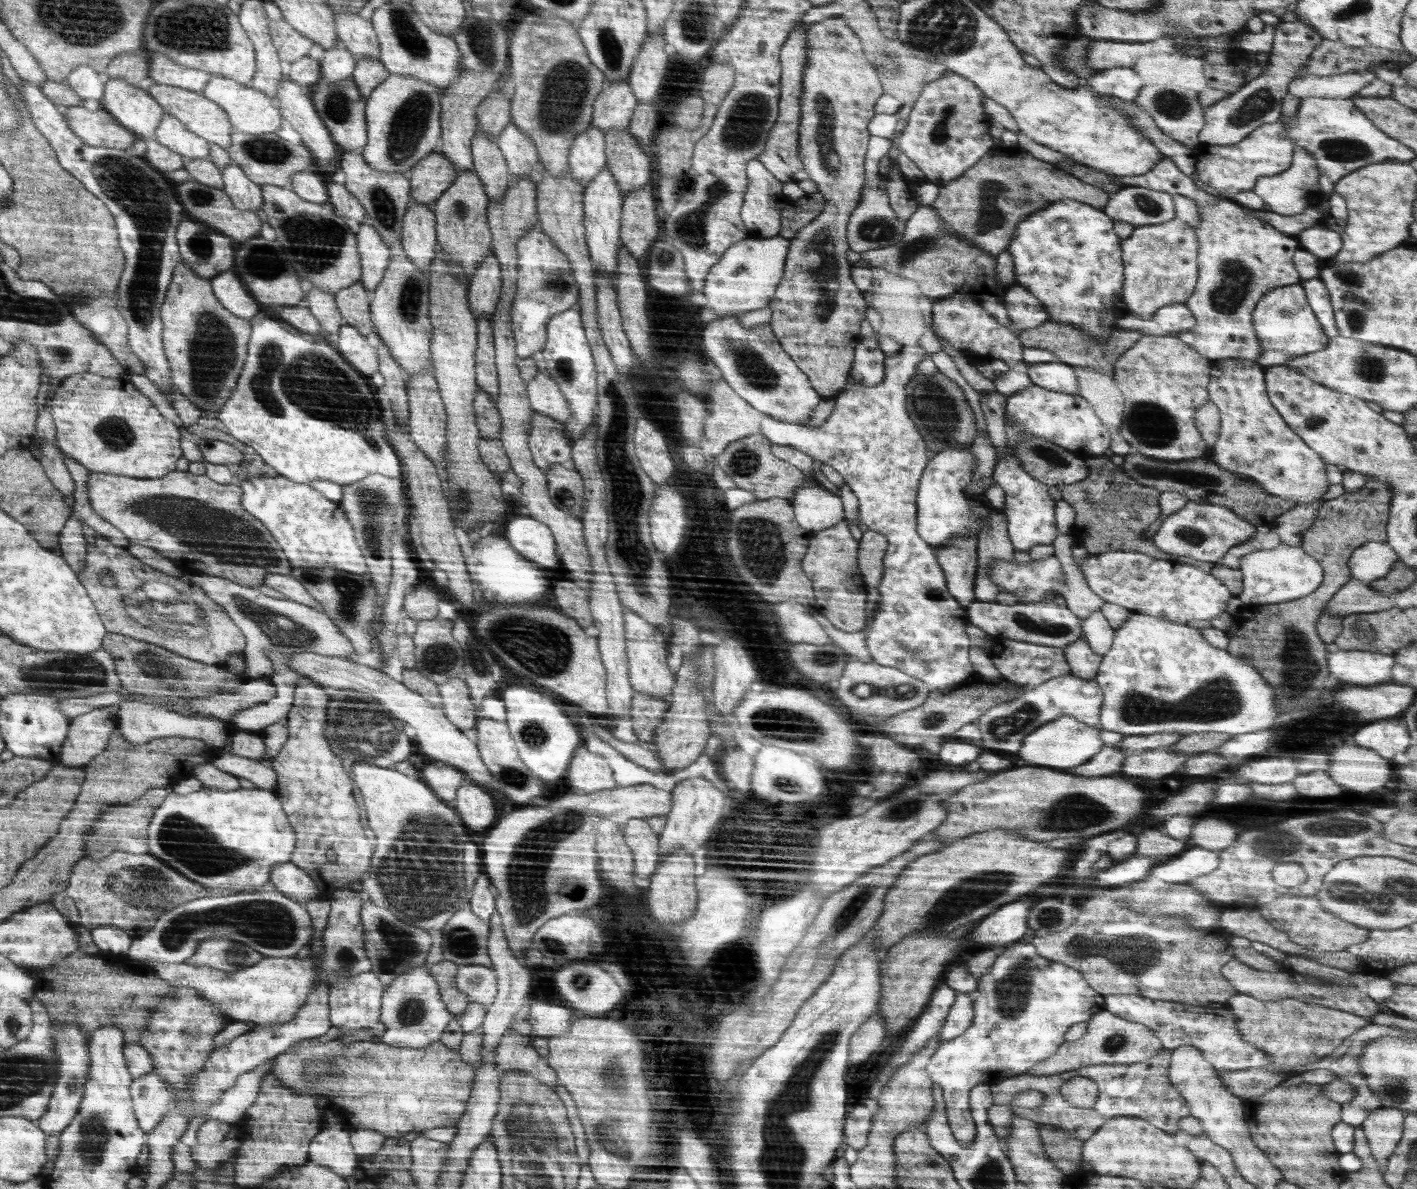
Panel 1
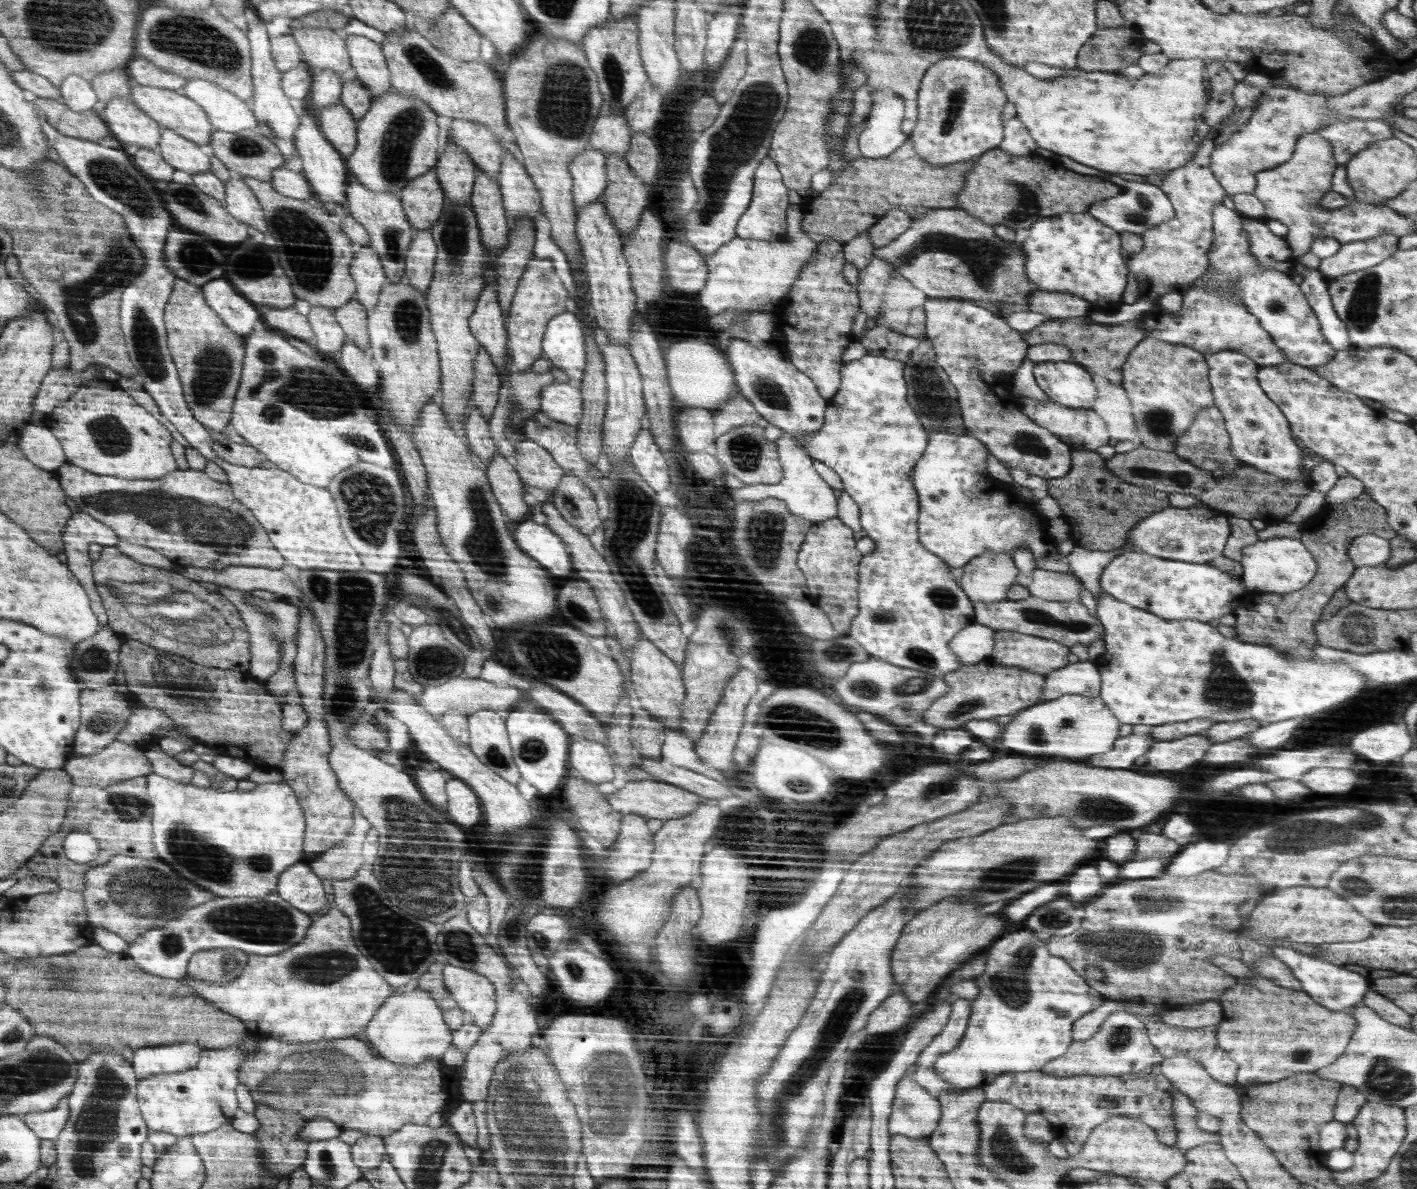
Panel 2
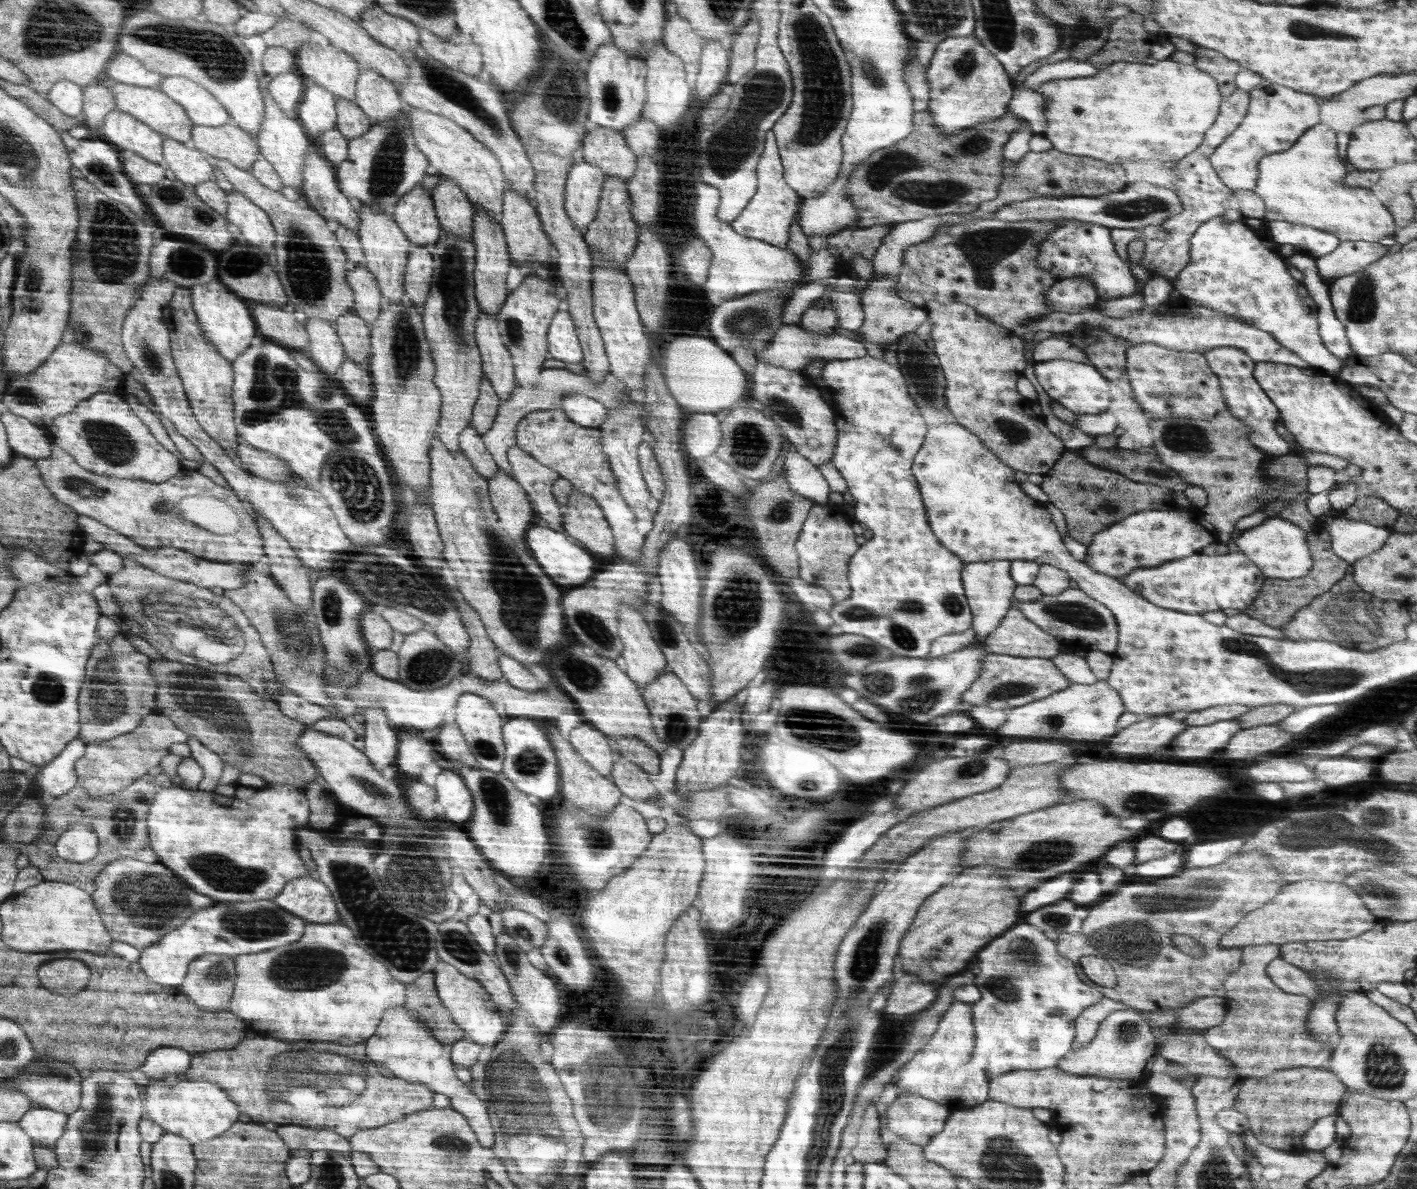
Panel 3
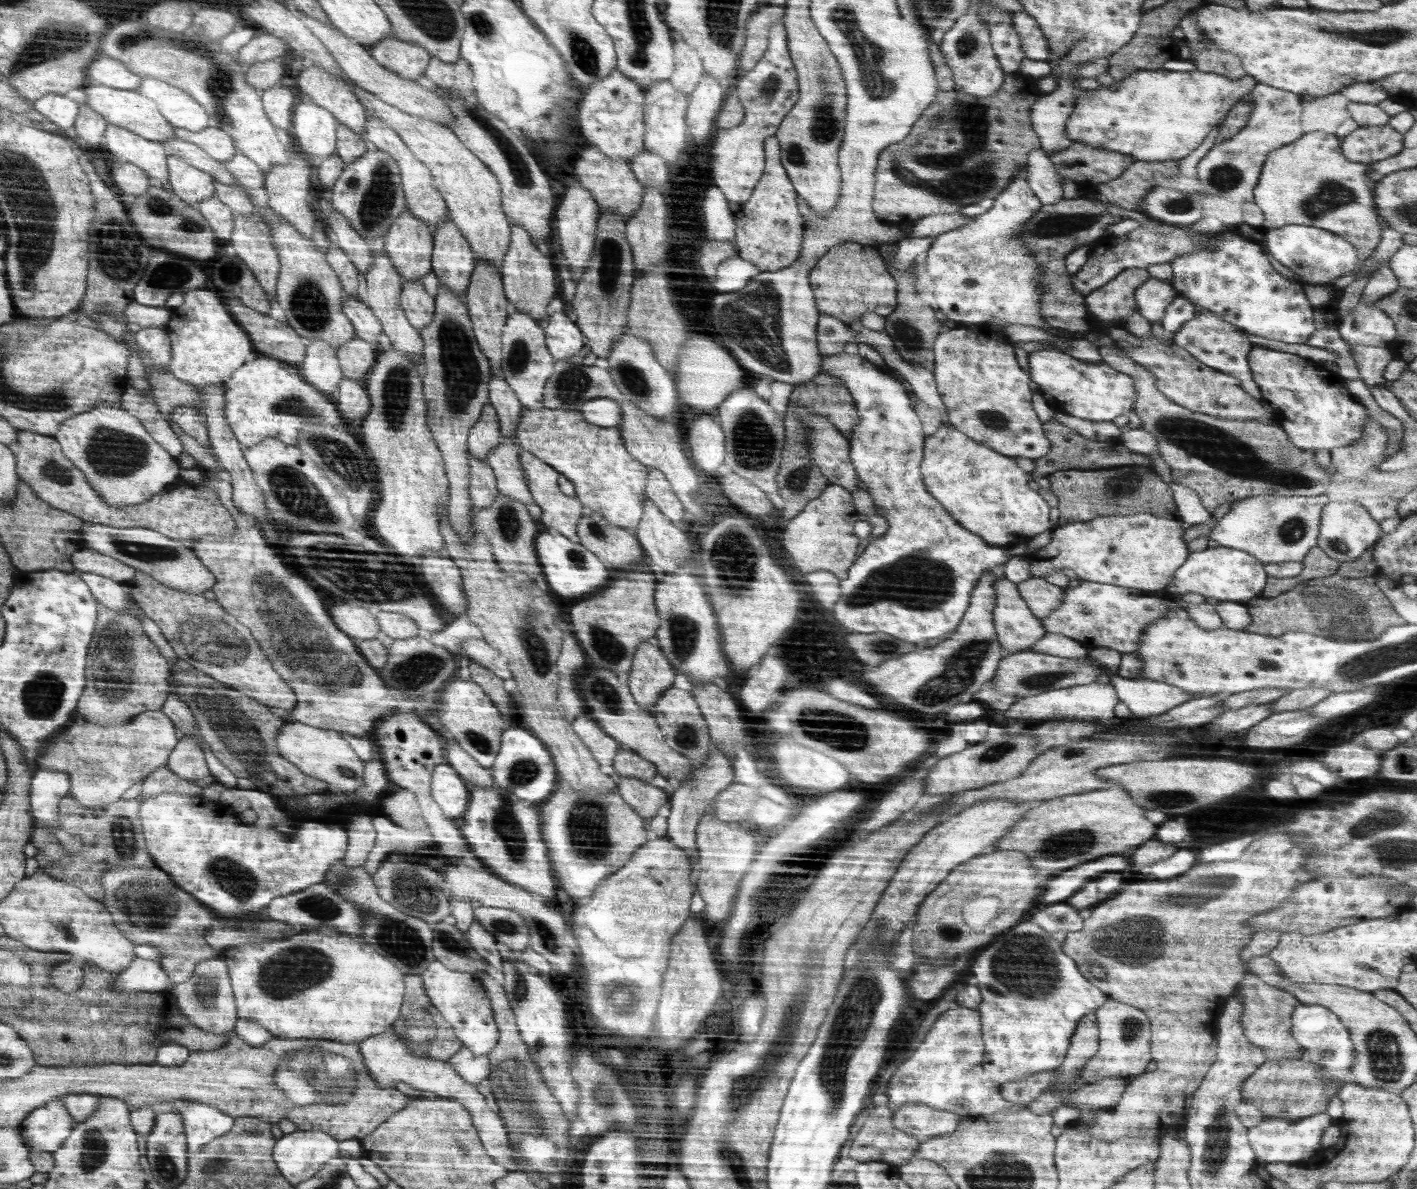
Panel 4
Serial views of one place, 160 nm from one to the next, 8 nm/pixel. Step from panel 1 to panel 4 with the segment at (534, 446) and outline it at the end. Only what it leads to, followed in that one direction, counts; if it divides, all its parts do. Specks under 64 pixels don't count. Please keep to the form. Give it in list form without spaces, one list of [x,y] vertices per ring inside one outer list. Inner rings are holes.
[[[521,451],[519,461],[522,467],[524,480],[530,489],[533,501],[540,506],[542,510],[542,527],[555,528],[560,534],[571,539],[572,542],[580,542],[577,535],[578,521],[585,514],[586,509],[578,497],[566,496],[560,489],[558,477],[561,475],[557,470],[554,470],[549,464],[537,459],[534,454],[528,451]]]

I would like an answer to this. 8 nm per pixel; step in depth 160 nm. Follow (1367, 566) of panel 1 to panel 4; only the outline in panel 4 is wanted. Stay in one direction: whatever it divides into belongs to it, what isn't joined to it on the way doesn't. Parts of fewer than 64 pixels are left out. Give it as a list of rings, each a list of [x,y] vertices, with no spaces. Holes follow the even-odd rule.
[[[1329,501],[1322,509],[1319,520],[1317,546],[1320,547],[1329,558],[1343,564],[1352,562],[1362,556],[1370,545],[1374,545],[1379,539],[1379,523],[1374,521],[1366,508],[1356,501]]]

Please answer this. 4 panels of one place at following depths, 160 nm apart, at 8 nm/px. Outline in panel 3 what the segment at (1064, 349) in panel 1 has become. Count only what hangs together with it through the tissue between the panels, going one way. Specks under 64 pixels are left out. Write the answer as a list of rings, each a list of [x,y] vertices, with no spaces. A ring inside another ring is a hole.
[[[1082,326],[1078,330],[1052,334],[1056,338],[1068,341],[1087,356],[1087,362],[1096,367],[1109,382],[1113,382],[1126,396],[1134,399],[1135,394],[1125,370],[1125,354],[1134,345],[1130,341],[1112,337],[1101,328]]]

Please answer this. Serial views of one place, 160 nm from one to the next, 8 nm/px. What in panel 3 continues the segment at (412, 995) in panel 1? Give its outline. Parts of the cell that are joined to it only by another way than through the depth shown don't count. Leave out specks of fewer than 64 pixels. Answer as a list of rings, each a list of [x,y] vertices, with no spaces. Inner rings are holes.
[[[406,1005],[397,1006],[396,1008],[388,1009],[385,1012],[384,1017],[379,1022],[378,1028],[375,1030],[374,1036],[370,1040],[365,1041],[366,1046],[366,1055],[368,1059],[377,1063],[381,1063],[388,1070],[391,1070],[394,1076],[402,1078],[408,1082],[424,1082],[428,1087],[431,1087],[432,1090],[444,1094],[450,1098],[450,1106],[457,1110],[460,1114],[463,1114],[467,1121],[471,1125],[471,1129],[475,1131],[477,1138],[482,1146],[491,1148],[494,1146],[494,1131],[492,1126],[490,1126],[490,1119],[488,1118],[488,1113],[486,1112],[486,1104],[480,1102],[480,1098],[476,1098],[468,1086],[464,1082],[460,1082],[454,1074],[454,1066],[450,1062],[451,1055],[451,1045],[444,1044],[433,1037],[431,1030],[423,1023],[423,1020],[419,1018],[419,1014],[413,1010],[409,1010]]]

